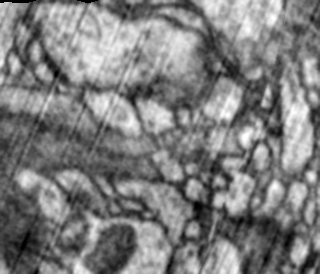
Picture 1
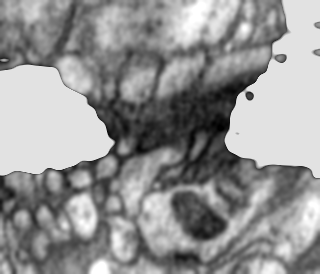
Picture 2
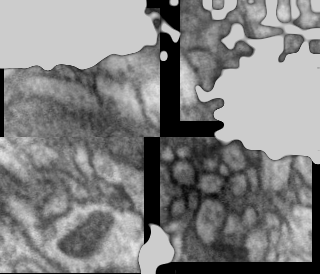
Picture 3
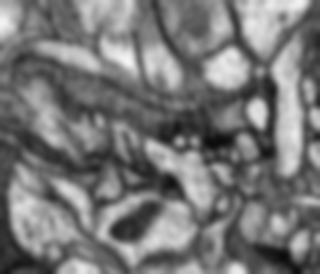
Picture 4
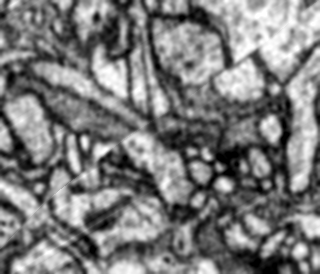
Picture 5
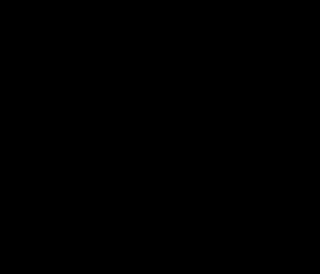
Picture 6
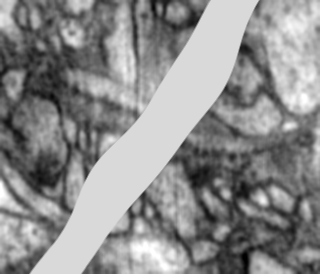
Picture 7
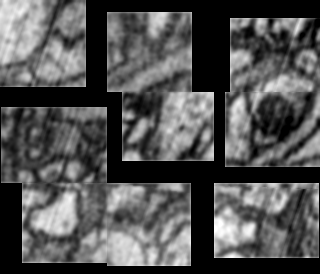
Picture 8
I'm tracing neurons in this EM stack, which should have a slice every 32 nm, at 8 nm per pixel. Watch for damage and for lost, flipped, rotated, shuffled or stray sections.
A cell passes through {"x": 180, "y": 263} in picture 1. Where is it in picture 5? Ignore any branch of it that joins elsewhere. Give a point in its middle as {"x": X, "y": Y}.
{"x": 184, "y": 234}

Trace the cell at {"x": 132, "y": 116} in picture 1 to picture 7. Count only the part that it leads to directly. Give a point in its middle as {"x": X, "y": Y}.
{"x": 124, "y": 64}

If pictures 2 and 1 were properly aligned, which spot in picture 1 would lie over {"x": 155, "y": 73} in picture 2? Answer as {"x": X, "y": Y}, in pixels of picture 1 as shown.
{"x": 136, "y": 103}

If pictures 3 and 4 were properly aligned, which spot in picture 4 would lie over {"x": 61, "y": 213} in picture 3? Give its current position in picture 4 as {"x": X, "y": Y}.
{"x": 113, "y": 199}

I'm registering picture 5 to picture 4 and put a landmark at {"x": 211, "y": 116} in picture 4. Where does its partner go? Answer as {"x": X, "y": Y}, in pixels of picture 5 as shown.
{"x": 224, "y": 128}

